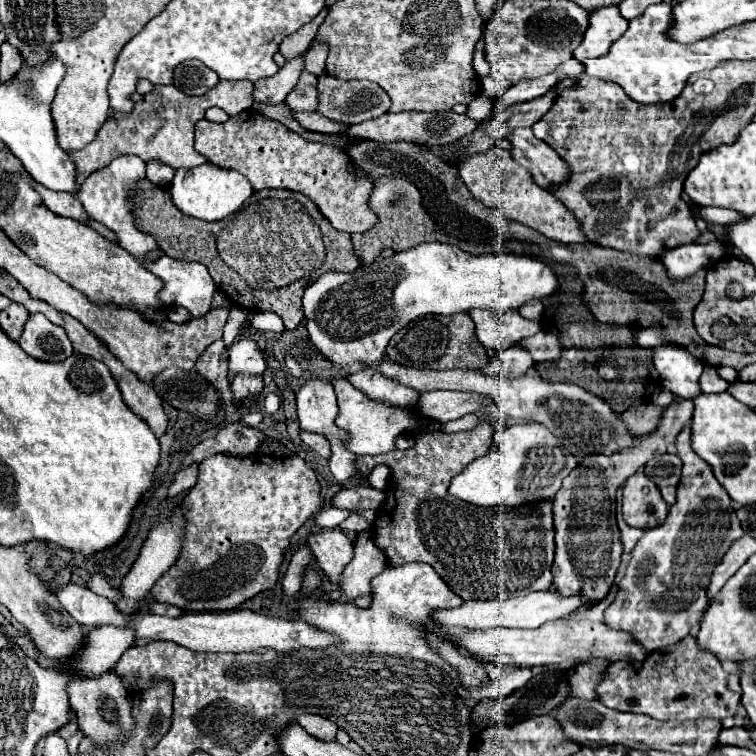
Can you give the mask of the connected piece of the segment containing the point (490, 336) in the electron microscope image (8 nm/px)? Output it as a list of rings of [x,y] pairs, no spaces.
[[[472,310],[468,312],[476,324],[476,340],[486,350],[502,352],[516,342],[538,334],[542,328],[534,320],[522,318],[518,312],[498,314],[488,310]]]

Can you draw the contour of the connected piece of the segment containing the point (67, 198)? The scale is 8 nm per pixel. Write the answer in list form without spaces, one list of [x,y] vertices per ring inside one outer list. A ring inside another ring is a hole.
[[[30,178],[30,184],[34,186],[34,190],[38,190],[44,198],[44,204],[54,212],[54,214],[60,214],[60,216],[66,216],[66,218],[72,218],[80,224],[88,224],[90,216],[84,212],[84,206],[80,204],[80,200],[76,200],[74,194],[68,194],[68,192],[52,192],[48,188],[44,188],[42,184],[36,184],[32,178]]]

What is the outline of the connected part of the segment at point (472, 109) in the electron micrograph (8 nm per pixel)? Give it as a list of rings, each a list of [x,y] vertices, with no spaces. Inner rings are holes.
[[[478,96],[476,100],[472,100],[470,104],[468,104],[468,118],[472,118],[472,120],[482,121],[488,114],[490,114],[490,110],[492,110],[492,106],[494,106],[494,100],[490,100],[490,98],[486,98],[486,96]]]

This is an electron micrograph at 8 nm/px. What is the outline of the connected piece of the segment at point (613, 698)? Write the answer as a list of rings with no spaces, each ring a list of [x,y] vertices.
[[[690,636],[672,648],[654,652],[654,656],[650,654],[640,670],[634,670],[626,662],[610,664],[608,674],[598,684],[596,692],[598,700],[608,704],[608,708],[678,722],[698,718],[724,720],[728,716],[736,716],[736,708],[740,704],[740,694],[728,688],[728,674],[720,660],[716,660],[716,656],[708,656],[708,652],[700,652],[700,648],[696,648],[696,640]]]

